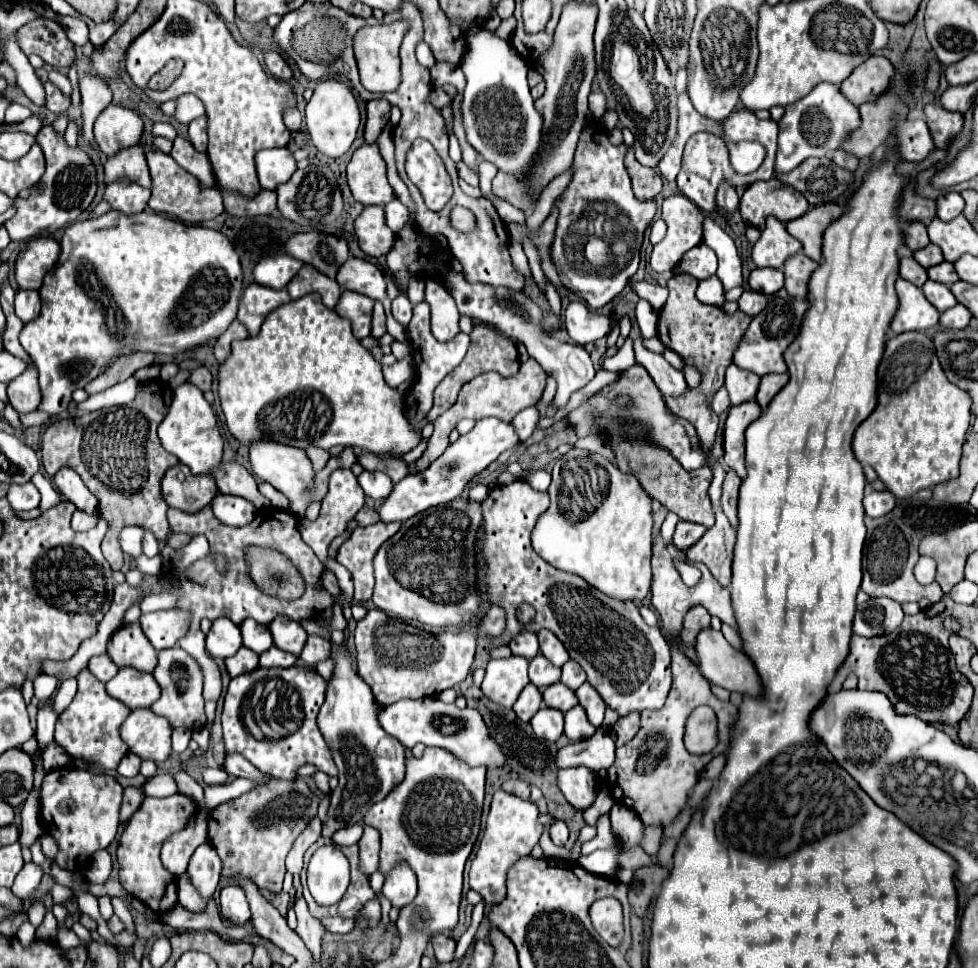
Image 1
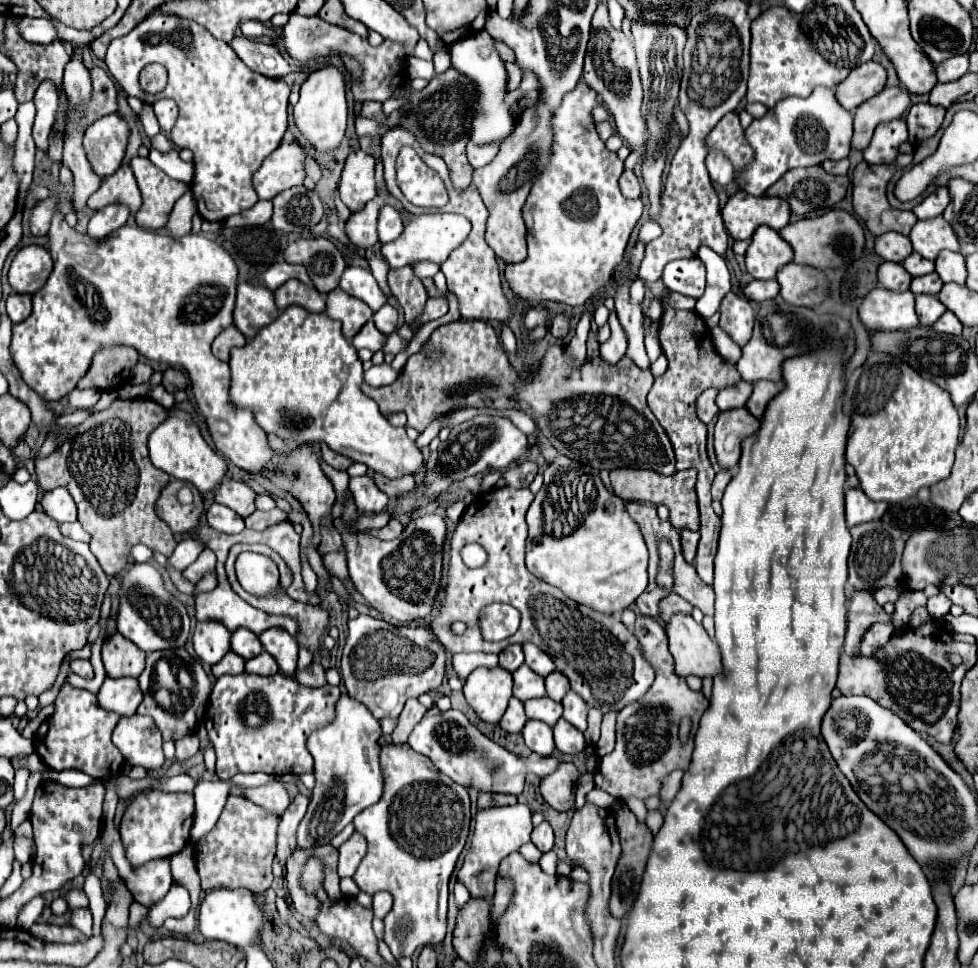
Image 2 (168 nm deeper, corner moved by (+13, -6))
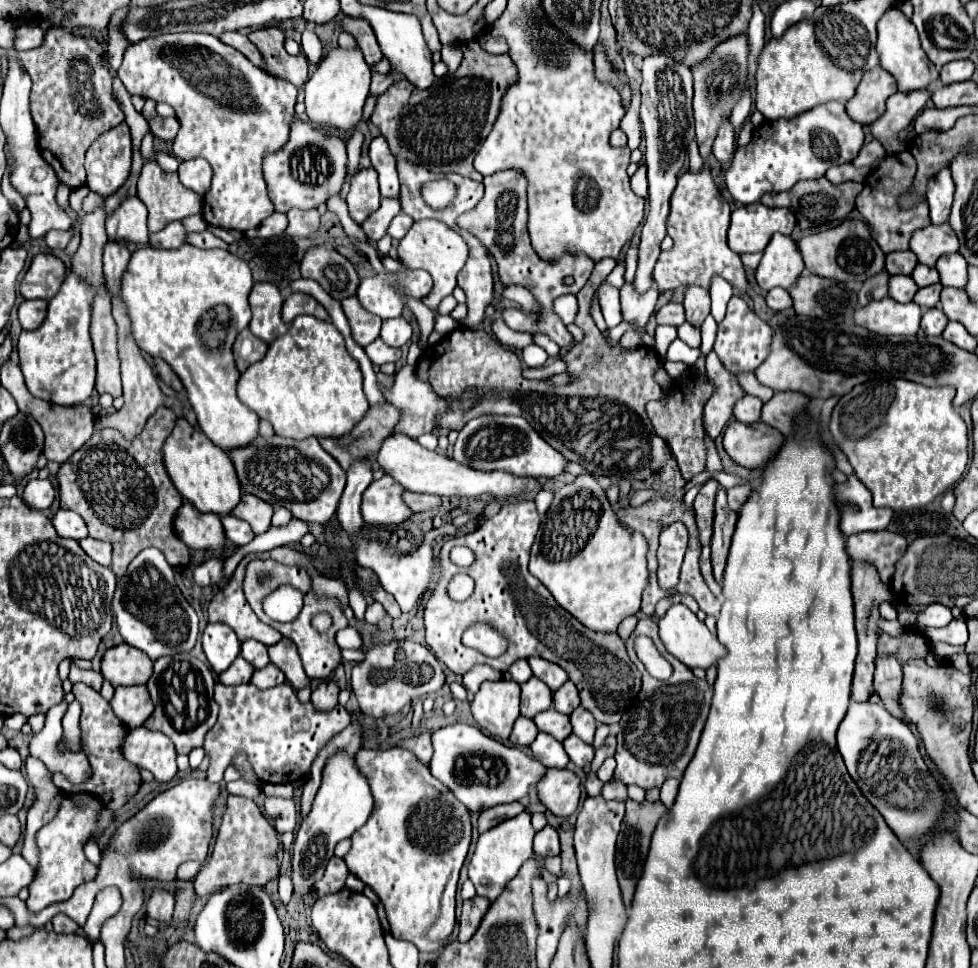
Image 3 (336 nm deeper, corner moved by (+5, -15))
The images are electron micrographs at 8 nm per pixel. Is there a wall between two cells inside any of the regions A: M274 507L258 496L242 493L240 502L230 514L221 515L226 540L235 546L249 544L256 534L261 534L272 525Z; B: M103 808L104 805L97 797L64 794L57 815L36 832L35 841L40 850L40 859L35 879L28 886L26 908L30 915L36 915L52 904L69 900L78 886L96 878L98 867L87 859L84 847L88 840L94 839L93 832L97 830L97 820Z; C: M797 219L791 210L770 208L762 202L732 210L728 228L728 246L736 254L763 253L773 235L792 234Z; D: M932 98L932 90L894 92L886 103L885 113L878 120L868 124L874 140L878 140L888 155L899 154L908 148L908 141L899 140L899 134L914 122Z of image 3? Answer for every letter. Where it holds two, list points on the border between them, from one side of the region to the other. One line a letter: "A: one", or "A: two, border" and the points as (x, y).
A: two, border (230, 513), (243, 519), (255, 534)
B: one
C: one
D: one

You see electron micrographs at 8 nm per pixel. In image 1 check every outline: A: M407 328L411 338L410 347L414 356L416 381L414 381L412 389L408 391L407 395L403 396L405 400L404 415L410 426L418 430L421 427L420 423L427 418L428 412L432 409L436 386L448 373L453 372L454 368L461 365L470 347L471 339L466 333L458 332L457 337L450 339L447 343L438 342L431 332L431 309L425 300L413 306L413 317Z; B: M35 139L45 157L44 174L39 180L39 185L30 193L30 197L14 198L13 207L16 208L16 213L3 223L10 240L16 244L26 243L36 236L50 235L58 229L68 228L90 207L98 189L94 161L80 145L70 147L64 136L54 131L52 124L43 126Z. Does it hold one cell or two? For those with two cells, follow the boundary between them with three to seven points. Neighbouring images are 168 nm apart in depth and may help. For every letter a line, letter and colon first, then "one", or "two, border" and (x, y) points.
A: one
B: one

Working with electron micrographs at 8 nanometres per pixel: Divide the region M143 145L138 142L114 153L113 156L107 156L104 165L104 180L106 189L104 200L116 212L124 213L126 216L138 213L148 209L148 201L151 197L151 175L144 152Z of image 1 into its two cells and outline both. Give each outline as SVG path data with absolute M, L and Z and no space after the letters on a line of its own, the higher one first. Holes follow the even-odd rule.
M138 142L107 156L104 165L104 180L106 185L113 181L127 179L141 185L142 188L151 188L151 175L143 145Z
M121 179L106 185L104 200L116 212L124 213L126 216L148 209L148 201L151 197L151 188L142 188L134 181Z

